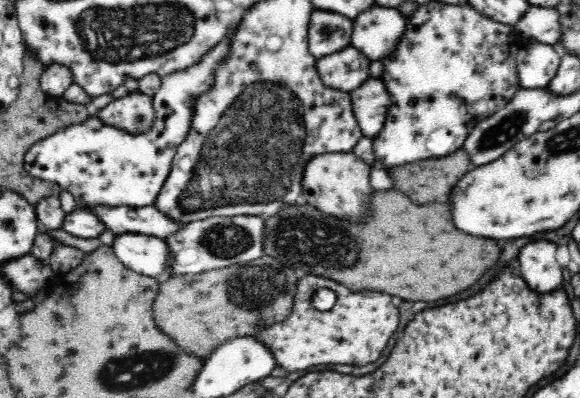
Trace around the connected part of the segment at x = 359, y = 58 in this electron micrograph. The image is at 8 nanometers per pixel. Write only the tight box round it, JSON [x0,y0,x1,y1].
[316,45,371,93]

